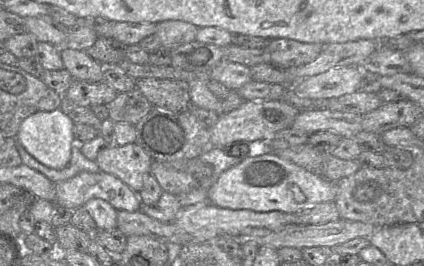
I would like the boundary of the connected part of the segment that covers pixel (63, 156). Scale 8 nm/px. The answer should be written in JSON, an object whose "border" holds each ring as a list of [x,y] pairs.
{"border":[[[60,109],[36,112],[22,121],[16,139],[38,162],[61,170],[71,158],[75,143],[73,126]]]}

